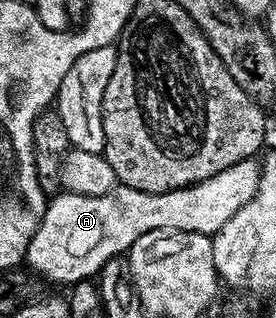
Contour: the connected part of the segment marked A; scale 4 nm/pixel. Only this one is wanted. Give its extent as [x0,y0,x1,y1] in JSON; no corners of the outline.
[27,159,260,287]

